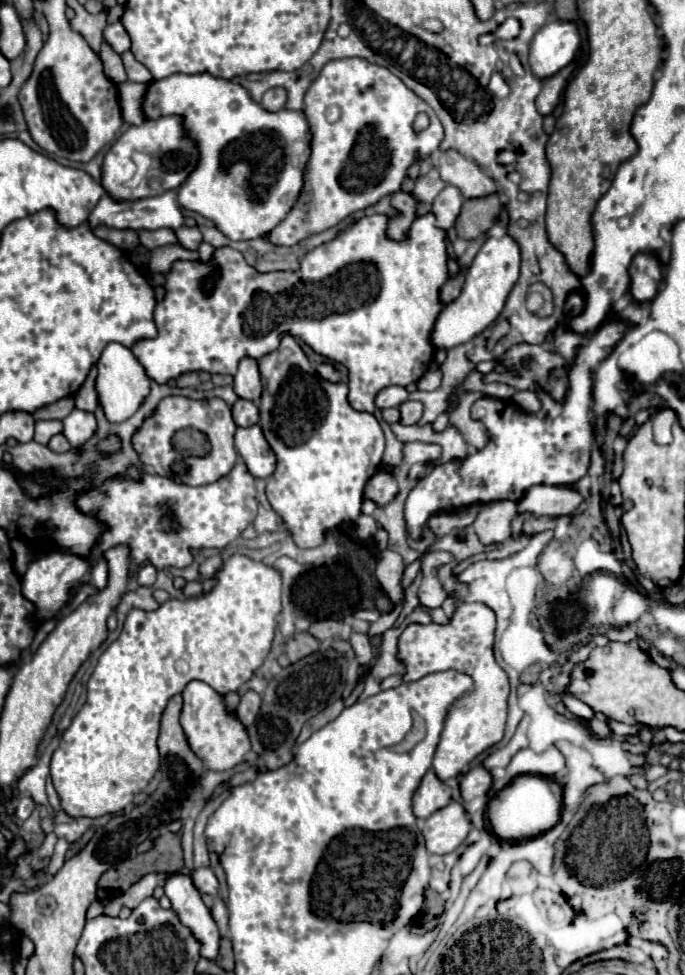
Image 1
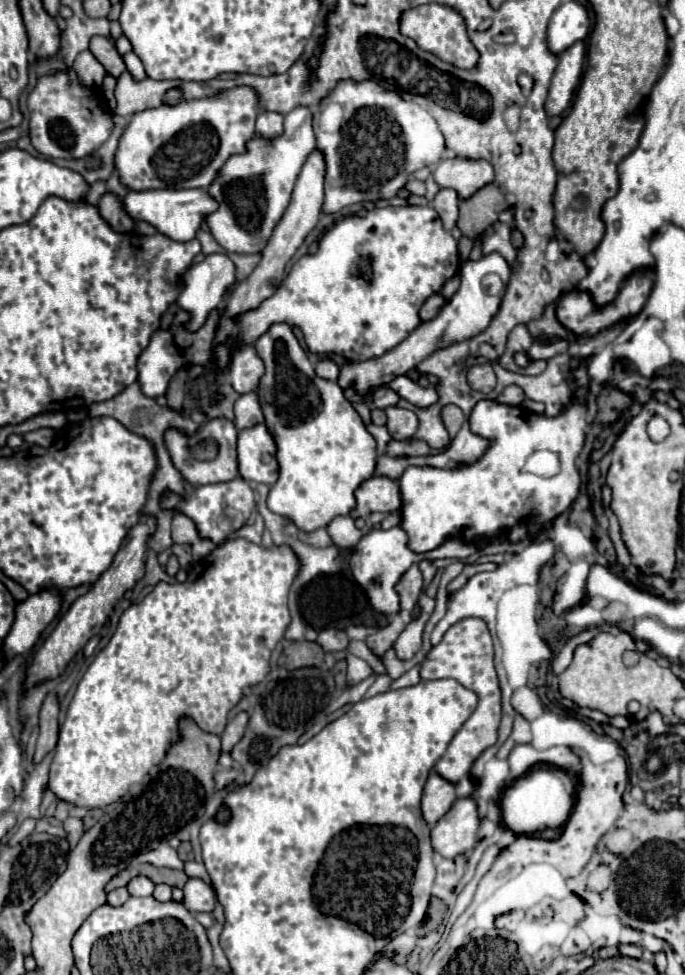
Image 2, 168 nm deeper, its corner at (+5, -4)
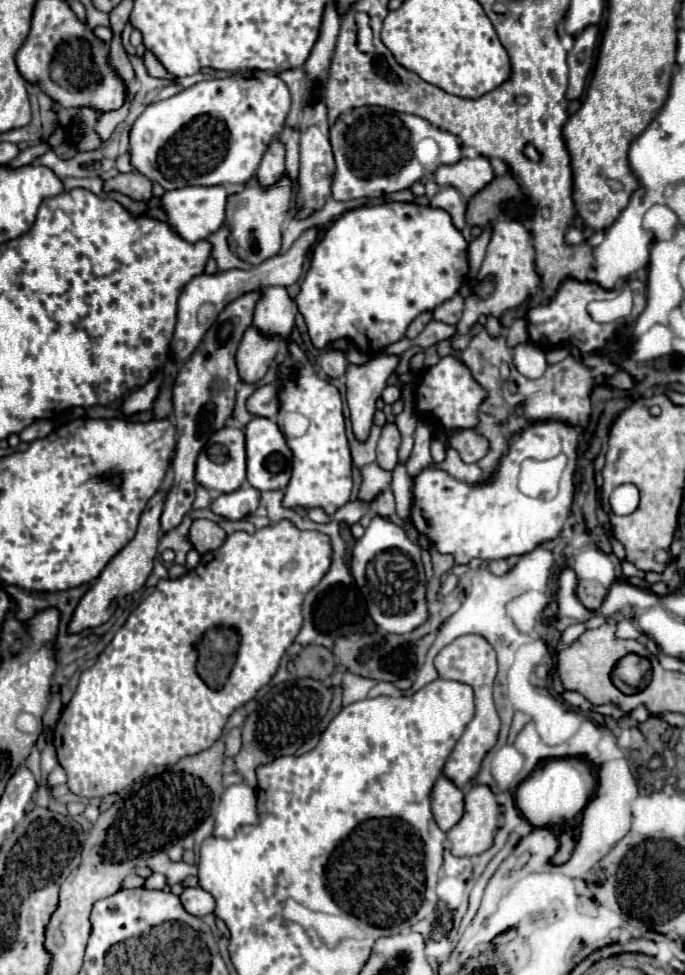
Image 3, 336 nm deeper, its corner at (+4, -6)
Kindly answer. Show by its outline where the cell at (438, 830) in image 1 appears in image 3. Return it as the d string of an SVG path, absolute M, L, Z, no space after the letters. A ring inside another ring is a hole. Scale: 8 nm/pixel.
M474 785L466 793L466 813L462 821L448 831L452 853L456 857L480 855L494 845L498 831L498 801L488 785Z

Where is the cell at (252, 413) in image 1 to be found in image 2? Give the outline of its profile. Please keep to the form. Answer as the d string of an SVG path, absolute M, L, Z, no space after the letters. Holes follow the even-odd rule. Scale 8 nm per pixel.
M257 393L241 395L235 403L235 427L241 431L257 423L263 423L263 413L257 401Z

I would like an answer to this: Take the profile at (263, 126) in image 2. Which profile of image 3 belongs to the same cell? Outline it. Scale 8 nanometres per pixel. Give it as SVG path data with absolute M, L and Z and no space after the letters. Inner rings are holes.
M276 139L268 147L268 153L262 157L262 163L256 171L256 181L260 183L260 187L268 189L276 185L282 179L282 175L284 175L284 145Z

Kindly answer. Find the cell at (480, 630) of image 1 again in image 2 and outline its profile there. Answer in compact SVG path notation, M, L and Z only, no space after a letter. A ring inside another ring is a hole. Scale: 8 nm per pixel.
M477 617L461 619L459 623L455 623L445 633L441 643L433 645L431 651L425 655L419 675L421 675L421 679L453 677L463 687L475 691L477 697L479 697L477 709L463 723L463 727L457 731L457 735L449 743L447 751L443 753L443 757L433 767L449 783L457 783L459 777L469 773L473 761L487 747L495 745L497 729L499 729L499 721L501 721L501 687L499 687L499 679L497 679L497 673L495 673L495 667L493 667L493 641L491 641L487 623L483 619L477 619Z

